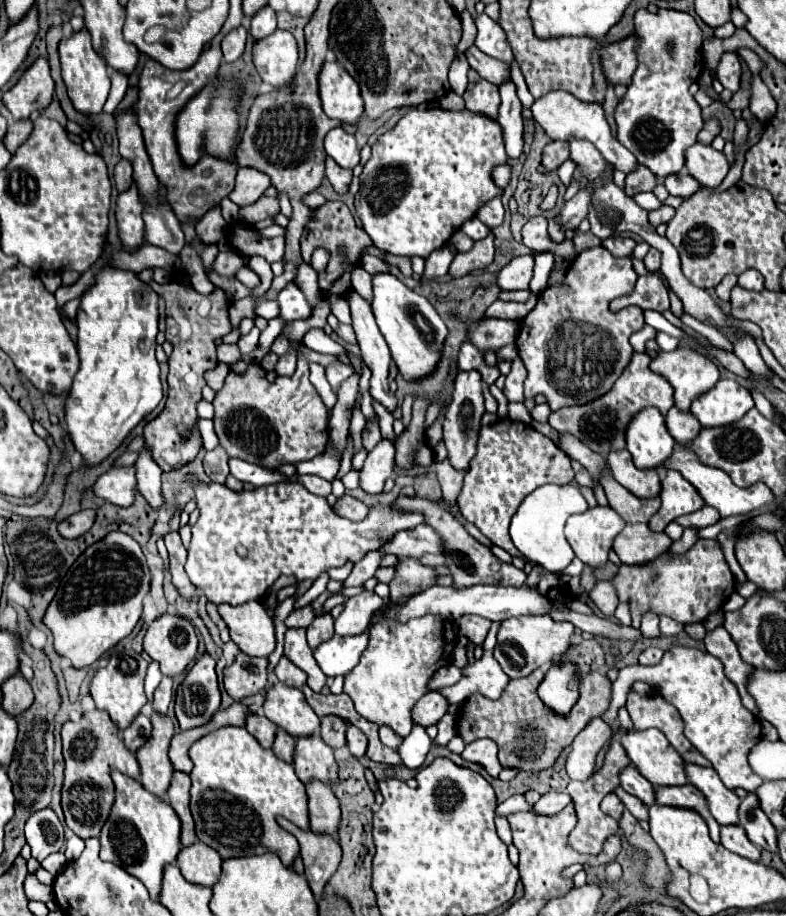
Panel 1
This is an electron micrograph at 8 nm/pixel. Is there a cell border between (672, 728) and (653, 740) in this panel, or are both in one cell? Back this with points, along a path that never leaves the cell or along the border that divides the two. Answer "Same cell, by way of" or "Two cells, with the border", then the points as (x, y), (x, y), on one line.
Two cells, with the border (634, 730), (644, 731), (655, 728), (662, 731), (663, 735), (677, 750), (677, 753), (681, 755), (686, 764)

